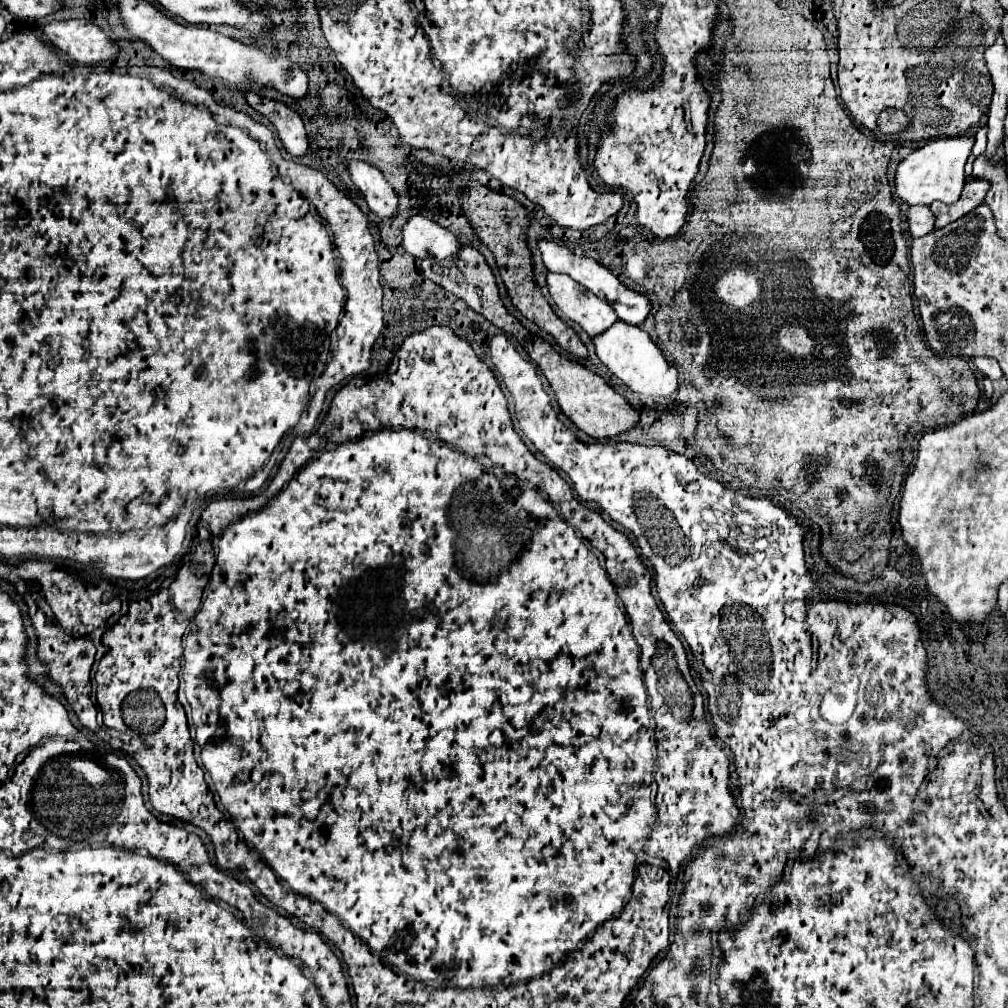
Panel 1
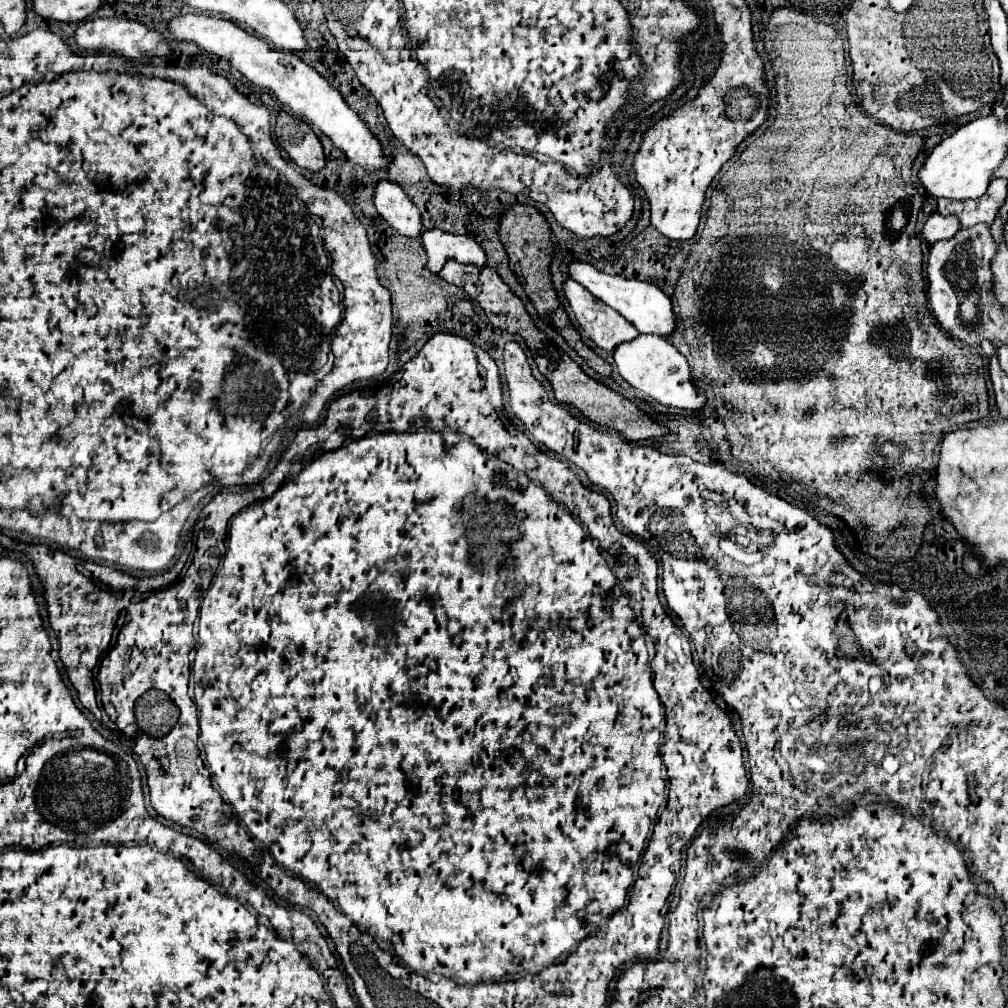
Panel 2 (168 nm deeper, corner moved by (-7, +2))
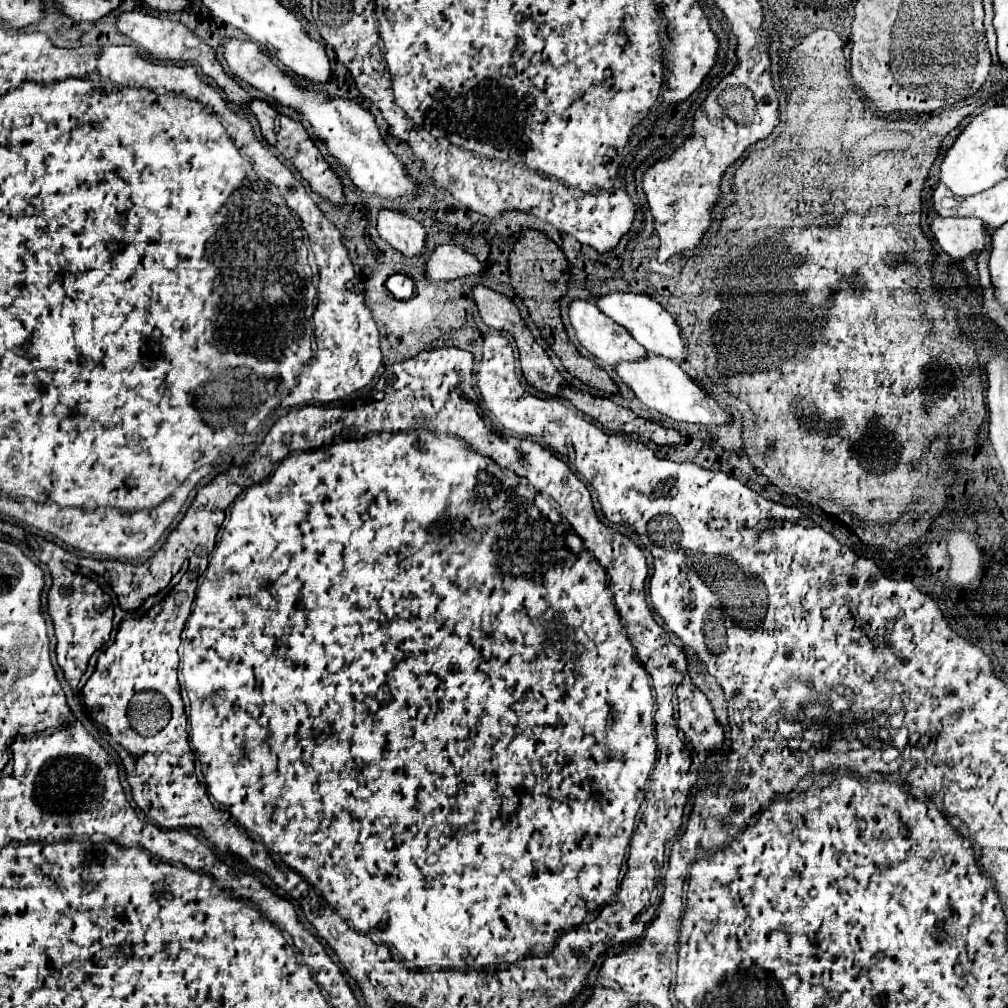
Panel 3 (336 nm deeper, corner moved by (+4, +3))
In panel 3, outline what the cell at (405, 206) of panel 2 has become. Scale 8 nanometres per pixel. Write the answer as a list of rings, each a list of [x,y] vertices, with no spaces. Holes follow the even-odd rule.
[[[382,208],[378,210],[378,234],[404,256],[414,256],[422,252],[426,230],[420,222],[402,210]]]

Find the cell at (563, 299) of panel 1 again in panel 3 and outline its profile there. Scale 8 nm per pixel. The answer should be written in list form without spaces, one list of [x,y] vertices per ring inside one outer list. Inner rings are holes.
[[[572,300],[570,306],[568,306],[568,314],[570,314],[570,322],[572,322],[572,328],[576,330],[576,338],[580,340],[580,344],[602,364],[610,364],[610,366],[616,366],[618,362],[622,360],[636,360],[636,358],[642,358],[646,354],[644,346],[640,346],[632,336],[630,332],[624,330],[624,326],[616,324],[614,320],[610,320],[608,316],[604,316],[596,306],[594,302],[590,300]]]

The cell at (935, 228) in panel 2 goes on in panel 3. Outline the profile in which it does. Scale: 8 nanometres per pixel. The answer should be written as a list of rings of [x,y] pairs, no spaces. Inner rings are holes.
[[[936,216],[930,224],[930,232],[938,246],[952,260],[964,260],[970,252],[980,254],[988,240],[988,236],[984,234],[984,224],[978,218]]]

